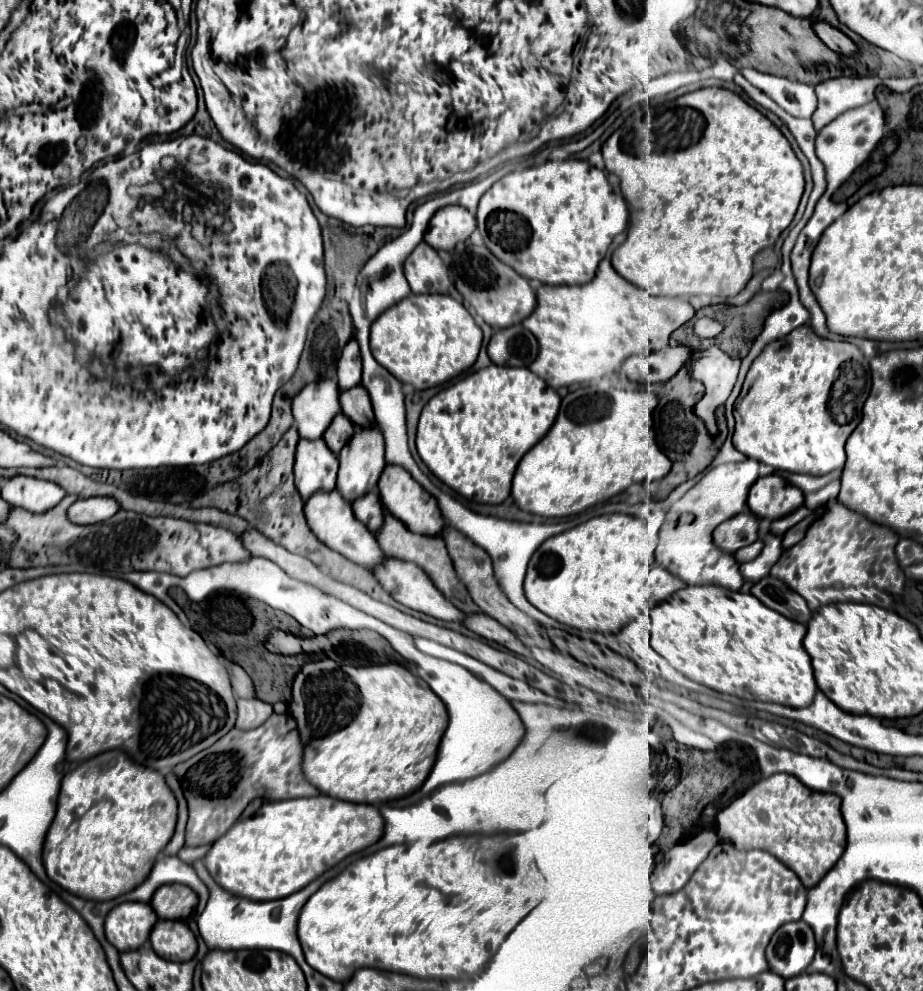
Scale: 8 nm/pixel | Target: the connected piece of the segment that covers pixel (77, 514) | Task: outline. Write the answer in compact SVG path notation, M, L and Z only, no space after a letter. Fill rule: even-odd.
M86 498L86 500L76 500L66 510L66 514L68 520L74 524L96 524L114 516L116 510L120 510L120 506L114 498Z

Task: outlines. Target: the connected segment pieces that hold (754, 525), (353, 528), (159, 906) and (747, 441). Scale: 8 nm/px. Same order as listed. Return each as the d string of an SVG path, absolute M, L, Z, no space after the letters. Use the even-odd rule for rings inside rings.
M740 512L722 522L712 532L712 540L720 550L734 554L736 550L758 540L758 518L750 512Z
M318 490L314 492L306 502L304 502L304 516L308 520L310 530L316 534L316 538L320 542L324 542L328 548L340 552L342 556L346 556L348 560L360 564L360 566L374 566L380 564L384 560L384 554L380 552L380 546L376 544L376 538L372 532L368 532L368 528L364 528L364 524L360 524L352 512L352 506L348 500L344 500L340 496L338 490L332 492L324 492Z
M166 884L156 890L150 900L158 918L188 922L198 906L198 894L184 884Z
M800 326L792 330L784 340L768 344L764 352L752 362L742 392L734 404L734 448L744 452L748 458L754 458L758 462L770 464L776 470L786 472L822 476L832 470L844 468L844 444L856 428L854 418L858 418L860 424L862 406L870 392L866 362L868 360L854 344L820 338L810 326Z

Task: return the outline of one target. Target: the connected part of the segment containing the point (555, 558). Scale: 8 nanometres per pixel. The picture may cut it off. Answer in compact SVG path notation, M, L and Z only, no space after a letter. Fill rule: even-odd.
M604 514L590 518L562 534L548 538L540 548L532 554L528 564L524 592L532 606L536 606L546 616L558 620L576 630L588 632L604 632L616 634L628 622L632 622L640 614L640 604L646 602L646 576L650 566L654 564L654 550L656 550L658 534L648 530L646 522L636 516L626 514Z

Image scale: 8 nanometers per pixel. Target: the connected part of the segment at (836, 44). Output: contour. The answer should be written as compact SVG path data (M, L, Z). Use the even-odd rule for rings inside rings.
M816 22L816 24L814 24L814 32L816 32L816 36L818 36L830 50L834 50L834 52L838 52L838 54L852 56L854 52L858 52L858 50L856 50L858 46L856 46L844 32L840 32L838 28L834 28L834 26L826 24L826 22Z

